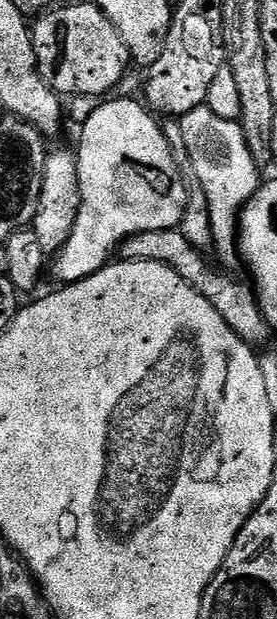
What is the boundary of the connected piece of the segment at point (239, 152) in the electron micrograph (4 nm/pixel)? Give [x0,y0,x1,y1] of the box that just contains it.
[185,107,261,261]

